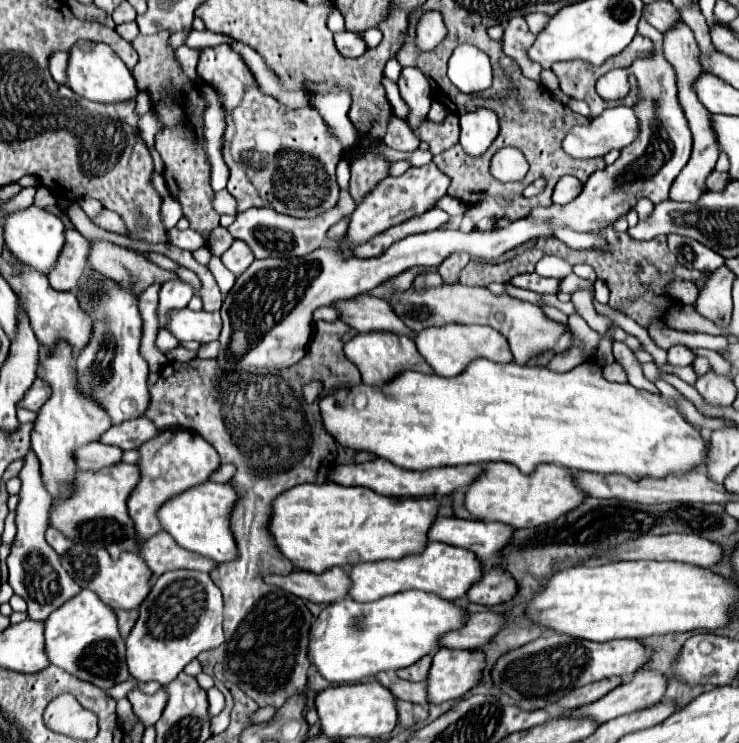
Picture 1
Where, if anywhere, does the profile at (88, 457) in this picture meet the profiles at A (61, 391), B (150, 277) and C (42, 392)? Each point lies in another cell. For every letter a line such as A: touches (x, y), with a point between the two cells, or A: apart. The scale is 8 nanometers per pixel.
A: touches (78, 449)
B: apart
C: apart

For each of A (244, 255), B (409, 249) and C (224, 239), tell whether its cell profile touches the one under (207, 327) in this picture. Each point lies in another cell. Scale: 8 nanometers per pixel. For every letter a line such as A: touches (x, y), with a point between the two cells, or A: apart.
A: apart
B: touches (222, 324)
C: apart

